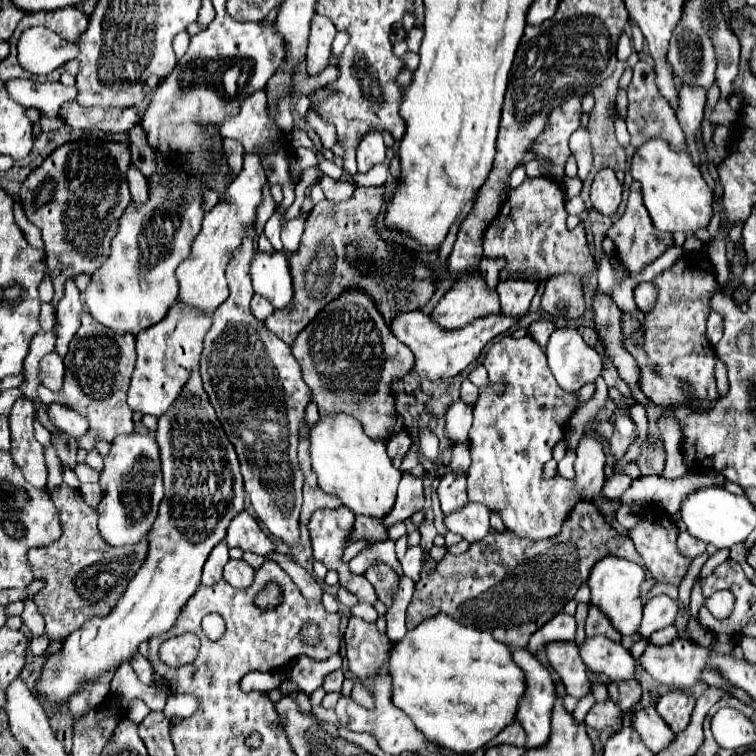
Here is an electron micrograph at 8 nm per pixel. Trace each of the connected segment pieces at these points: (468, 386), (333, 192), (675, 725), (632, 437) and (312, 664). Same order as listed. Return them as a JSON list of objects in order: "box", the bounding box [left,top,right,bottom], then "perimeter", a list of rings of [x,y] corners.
[{"box":[460,377,480,405],"perimeter":[[[466,377],[464,381],[462,381],[462,391],[460,391],[460,399],[462,401],[466,401],[466,403],[470,403],[470,405],[474,405],[476,401],[478,401],[478,397],[480,397],[480,389]]]},{"box":[320,177,356,201],"perimeter":[[[322,177],[320,179],[320,185],[324,189],[324,195],[328,201],[344,201],[344,199],[350,199],[350,195],[354,193],[356,185],[352,179],[332,179],[332,177]]]},{"box":[656,691,696,733],"perimeter":[[[668,691],[660,697],[656,711],[672,727],[674,733],[680,733],[690,723],[690,715],[694,709],[692,701],[696,703],[696,699],[686,691]]]},{"box":[610,409,638,459],"perimeter":[[[616,409],[612,413],[610,421],[614,423],[614,433],[610,437],[610,453],[614,455],[614,459],[622,459],[626,455],[628,447],[638,439],[636,425],[634,425],[632,417],[622,409]]]},{"box":[288,655,342,693],"perimeter":[[[302,655],[302,657],[298,657],[290,663],[288,677],[296,685],[300,685],[306,693],[312,693],[318,687],[322,687],[322,679],[326,679],[328,673],[332,673],[340,667],[342,667],[342,657],[340,655],[332,655],[326,661],[314,661],[314,659]]]}]

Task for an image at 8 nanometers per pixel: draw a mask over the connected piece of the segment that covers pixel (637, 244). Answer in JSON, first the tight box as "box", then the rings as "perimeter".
{"box":[608,181,674,275],"perimeter":[[[634,181],[630,187],[630,197],[628,197],[628,205],[626,205],[626,213],[616,221],[616,225],[612,225],[608,229],[608,237],[614,241],[616,245],[616,257],[624,261],[624,265],[628,267],[630,275],[638,275],[648,263],[656,261],[668,247],[674,245],[674,237],[670,233],[662,233],[652,225],[652,219],[642,203],[642,191],[640,191],[640,183]]]}

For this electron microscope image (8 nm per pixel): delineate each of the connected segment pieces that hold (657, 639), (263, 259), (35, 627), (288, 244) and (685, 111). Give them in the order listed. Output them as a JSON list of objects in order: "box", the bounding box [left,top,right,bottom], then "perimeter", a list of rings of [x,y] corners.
[{"box":[650,625,676,645],"perimeter":[[[670,625],[670,627],[666,627],[662,631],[656,631],[654,635],[650,635],[650,643],[652,645],[668,645],[674,639],[676,639],[676,627],[674,625]]]},{"box":[250,251,294,309],"perimeter":[[[258,251],[250,263],[250,279],[254,293],[268,299],[276,309],[286,307],[294,295],[292,275],[284,253]]]},{"box":[21,600,45,637],"perimeter":[[[26,600],[24,602],[24,612],[21,614],[21,618],[27,629],[35,637],[44,636],[45,634],[45,622],[43,616],[37,612],[37,607],[32,600]]]},{"box":[282,215,304,253],"perimeter":[[[298,215],[296,219],[284,223],[284,229],[282,229],[282,243],[284,243],[284,251],[286,253],[292,253],[294,249],[298,249],[298,243],[300,243],[300,237],[302,237],[302,231],[304,231],[304,217]]]},{"box":[678,83,706,165],"perimeter":[[[684,83],[680,87],[680,113],[678,113],[678,121],[680,127],[686,131],[688,135],[688,147],[692,151],[692,161],[696,165],[700,165],[700,157],[694,145],[694,133],[702,123],[704,117],[704,105],[706,105],[706,91],[698,85],[688,85]]]}]

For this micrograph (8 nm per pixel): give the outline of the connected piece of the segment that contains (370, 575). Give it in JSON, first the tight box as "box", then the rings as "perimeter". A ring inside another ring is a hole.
{"box":[364,565,398,607],"perimeter":[[[388,565],[372,567],[372,569],[368,569],[364,575],[366,575],[366,579],[374,585],[378,599],[380,599],[386,607],[390,607],[390,605],[392,605],[392,595],[394,595],[396,585],[398,585],[398,575],[396,575]]]}

